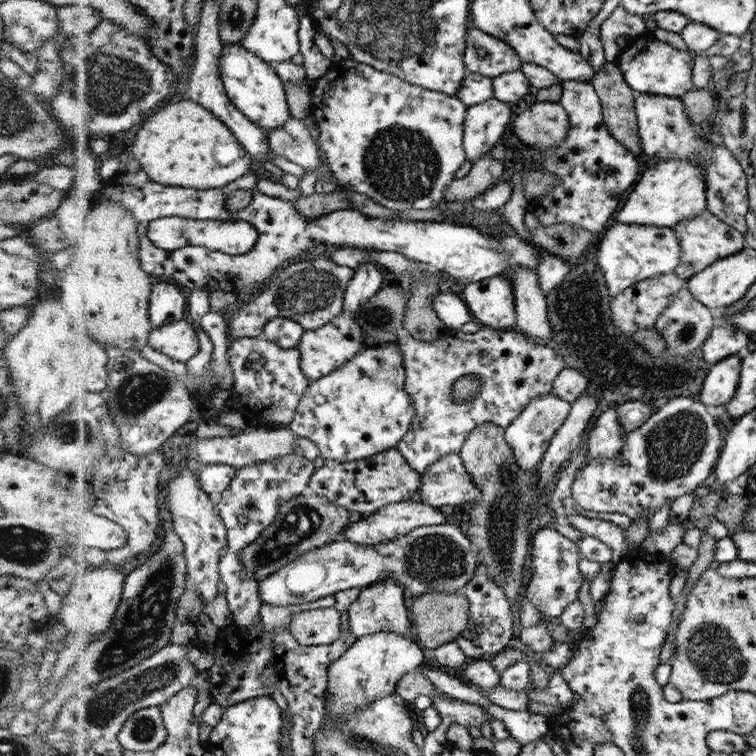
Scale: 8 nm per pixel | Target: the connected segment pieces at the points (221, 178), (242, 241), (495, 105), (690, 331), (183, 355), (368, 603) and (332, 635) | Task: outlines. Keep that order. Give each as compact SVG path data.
M190 98L164 105L138 131L132 155L156 182L180 187L217 189L250 172L253 160L238 135L219 115Z
M164 217L151 222L148 231L156 246L164 250L178 251L189 246L206 246L212 250L222 250L230 255L248 255L260 240L258 227L250 221L200 220L186 217Z
M494 97L467 107L466 121L463 123L463 148L468 161L473 163L499 143L514 111L516 106Z
M684 286L658 318L654 329L658 329L658 333L664 337L666 351L687 358L703 346L716 325L710 309L696 300L688 287Z
M189 319L156 327L150 344L173 360L188 364L203 348L199 330Z
M382 580L374 586L361 589L358 600L350 608L348 626L352 634L361 637L380 631L396 631L396 633L406 635L406 637L412 637L410 620L408 620L408 614L406 614L408 610L404 606L402 592L404 592L404 586L400 586L394 580Z
M336 608L312 609L294 615L290 632L306 647L328 645L340 637L342 624L340 611Z

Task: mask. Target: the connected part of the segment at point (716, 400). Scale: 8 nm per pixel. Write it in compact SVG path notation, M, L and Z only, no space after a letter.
M734 356L716 363L708 372L703 382L698 401L715 412L719 412L723 405L730 403L739 389L740 356Z

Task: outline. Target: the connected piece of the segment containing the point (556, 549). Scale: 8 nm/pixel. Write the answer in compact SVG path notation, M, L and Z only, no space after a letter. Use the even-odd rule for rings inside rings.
M546 526L536 530L530 554L534 571L524 596L536 606L539 614L555 620L572 600L578 599L578 590L583 581L579 569L579 548L576 542L564 537L553 527Z

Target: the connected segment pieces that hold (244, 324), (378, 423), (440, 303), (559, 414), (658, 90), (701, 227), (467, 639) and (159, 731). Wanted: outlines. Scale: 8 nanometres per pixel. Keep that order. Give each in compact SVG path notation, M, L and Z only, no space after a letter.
M317 255L280 267L265 289L228 310L230 336L236 341L259 337L266 325L280 316L300 322L307 331L318 330L343 312L344 292L355 274L356 269L340 266L332 262L332 258Z
M398 340L366 347L324 379L312 382L307 394L302 398L295 422L291 423L290 428L298 436L313 441L321 450L324 459L354 461L395 448L416 418L415 407L406 392L405 374L405 360Z
M442 292L432 298L434 301L434 311L438 317L444 321L447 328L452 332L460 330L464 324L475 321L474 315L468 310L468 306L461 295L455 295L452 292Z
M555 392L534 398L522 413L515 418L506 431L506 440L514 451L516 457L516 470L519 472L534 471L542 461L551 445L552 438L563 427L571 413L571 403L561 400Z
M650 32L630 39L627 47L619 52L617 62L624 80L636 93L681 97L694 89L694 53L673 48L669 43L656 39Z
M704 210L702 214L690 220L679 222L672 229L675 230L676 237L680 240L680 252L682 252L681 264L675 269L675 273L684 281L702 272L707 266L714 265L716 261L739 253L744 248L744 234L712 214L710 210Z
M480 567L472 576L471 582L468 582L468 585L464 586L460 592L467 595L468 602L470 602L471 618L468 621L467 629L456 637L456 645L470 660L494 656L498 652L504 651L506 645L514 637L512 635L513 614L504 590L484 572L483 567Z
M150 707L136 712L118 737L127 750L150 752L158 750L168 738L168 727L162 707Z

